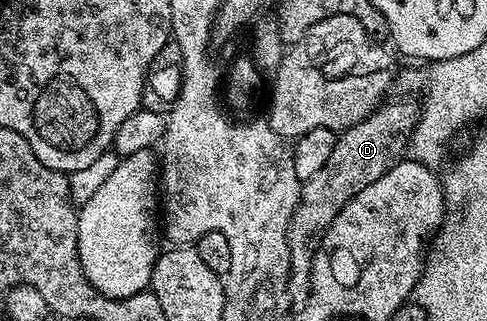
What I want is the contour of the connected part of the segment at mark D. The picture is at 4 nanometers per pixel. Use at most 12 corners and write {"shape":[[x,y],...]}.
{"shape":[[381,103],[301,183],[288,227],[289,297],[307,293],[336,215],[401,159],[420,120]]}

